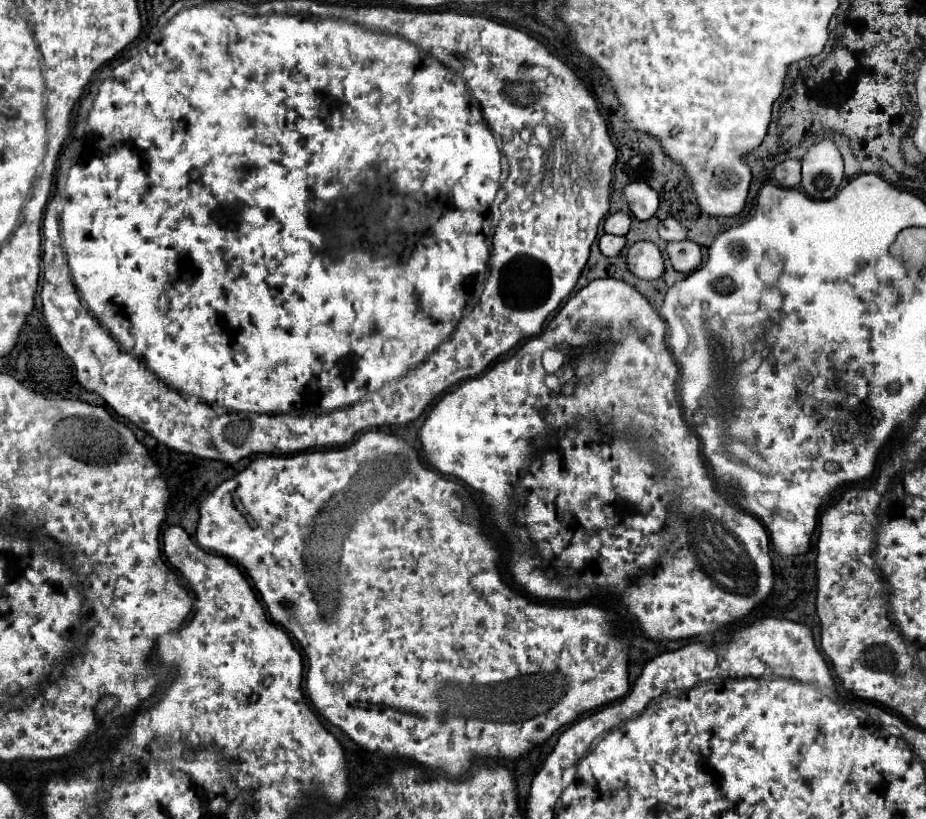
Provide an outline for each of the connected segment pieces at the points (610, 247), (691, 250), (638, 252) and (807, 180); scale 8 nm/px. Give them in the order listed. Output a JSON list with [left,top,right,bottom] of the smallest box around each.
[[598,235,626,257],[666,241,702,273],[628,241,664,279],[802,137,844,199]]

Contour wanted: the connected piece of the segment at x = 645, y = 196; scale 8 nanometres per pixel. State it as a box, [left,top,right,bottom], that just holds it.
[624,181,658,221]

